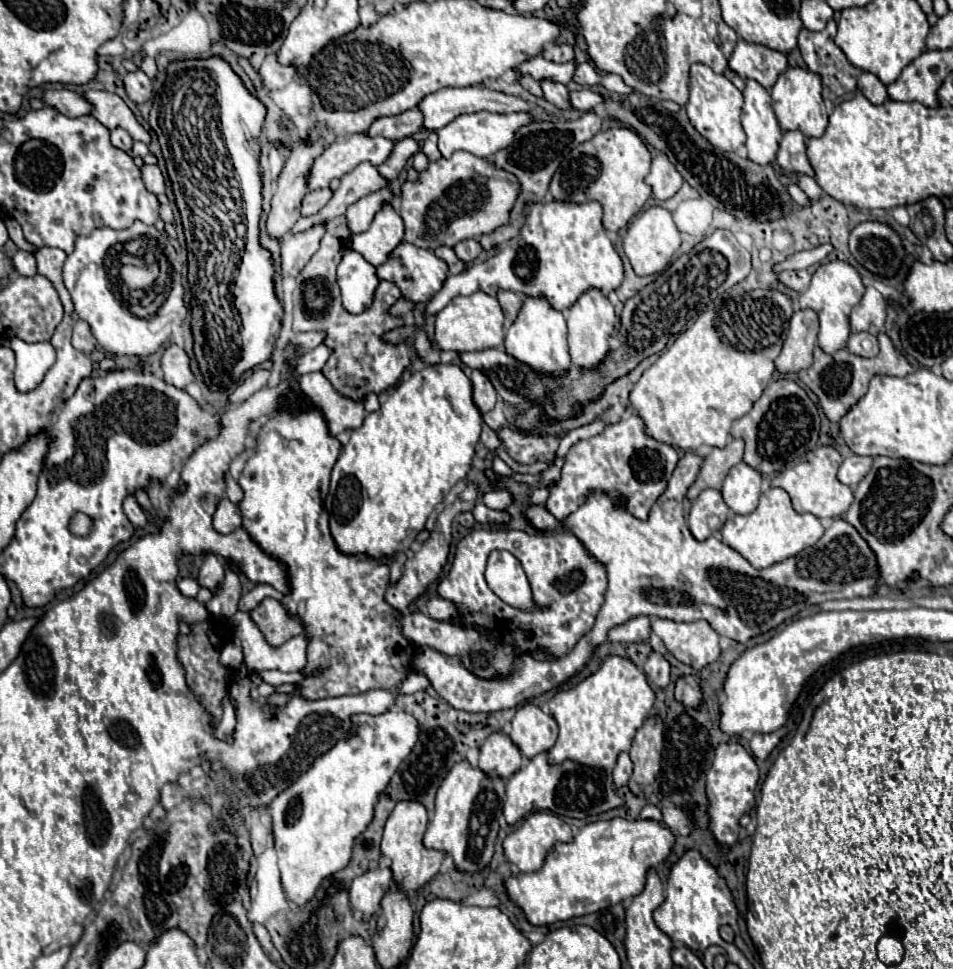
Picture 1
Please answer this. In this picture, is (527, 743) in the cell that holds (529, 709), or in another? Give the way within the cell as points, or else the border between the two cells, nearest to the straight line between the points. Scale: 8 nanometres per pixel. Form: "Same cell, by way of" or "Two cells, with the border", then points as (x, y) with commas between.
Same cell, by way of (530, 726)

